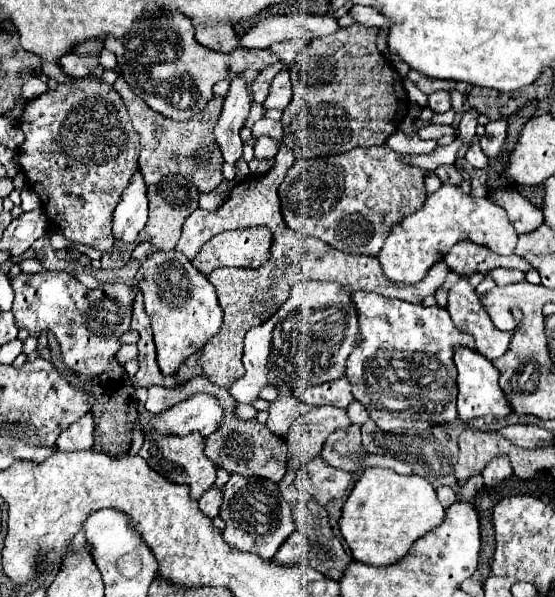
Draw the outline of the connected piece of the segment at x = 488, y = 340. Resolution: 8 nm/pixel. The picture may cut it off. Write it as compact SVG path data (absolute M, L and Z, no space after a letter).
M462 277L450 287L446 309L460 331L474 335L478 353L484 353L484 357L490 361L504 355L514 332L500 331L494 327L468 279Z

